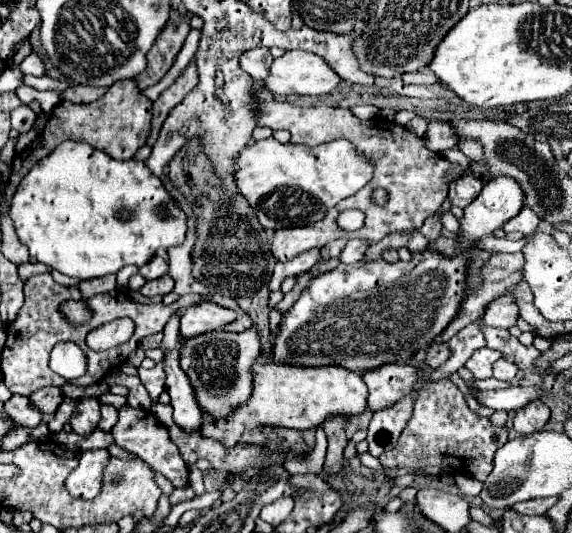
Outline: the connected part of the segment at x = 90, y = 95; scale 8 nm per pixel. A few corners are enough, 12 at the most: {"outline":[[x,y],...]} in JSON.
{"outline":[[74,85],[62,100],[88,104],[102,97],[108,87]]}

